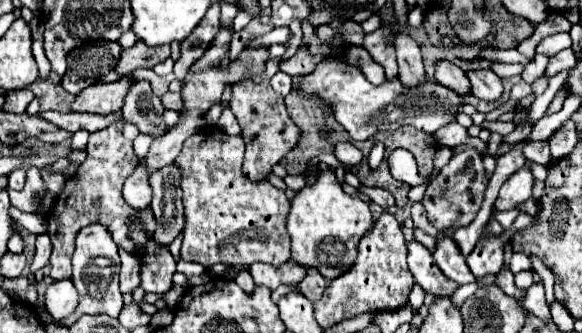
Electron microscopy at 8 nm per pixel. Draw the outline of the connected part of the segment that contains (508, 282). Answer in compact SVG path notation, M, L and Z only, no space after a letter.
M504 265L504 267L500 269L500 273L496 275L494 285L500 287L506 295L510 295L510 297L514 297L514 299L522 299L522 297L526 295L526 291L516 289L516 285L514 285L514 275L512 275L512 271L510 271L508 265Z

